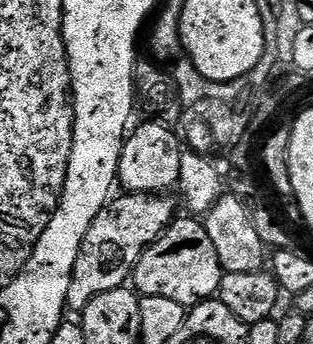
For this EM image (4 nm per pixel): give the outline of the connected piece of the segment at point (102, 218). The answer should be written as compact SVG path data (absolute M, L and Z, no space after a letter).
M130 192L121 196L125 197L114 196L103 206L87 231L65 300L70 310L83 311L99 295L122 288L132 278L139 259L175 220L172 196Z

